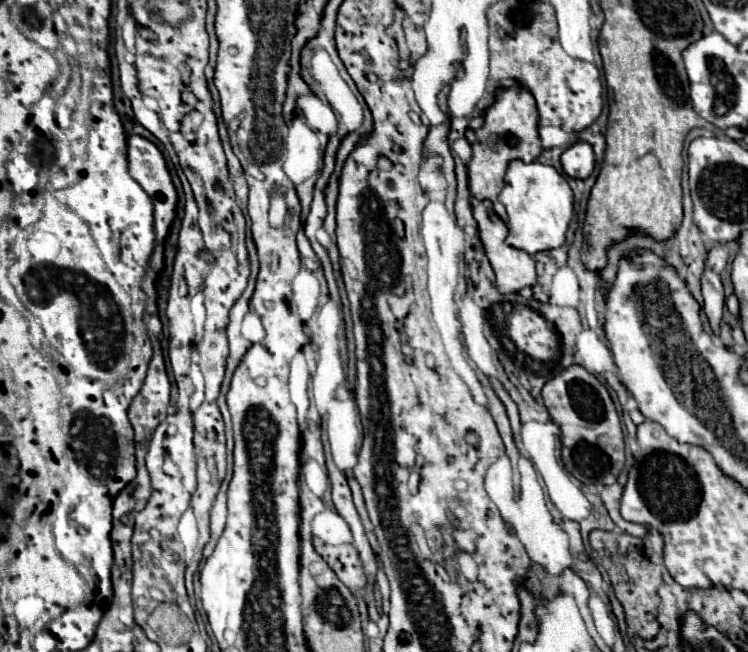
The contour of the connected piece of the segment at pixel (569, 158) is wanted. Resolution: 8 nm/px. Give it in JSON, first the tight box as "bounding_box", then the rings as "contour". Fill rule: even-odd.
{"bounding_box":[561,140,595,178],"contour":[[[577,140],[561,154],[561,164],[567,176],[571,178],[587,178],[595,168],[595,156],[591,144],[585,140]]]}

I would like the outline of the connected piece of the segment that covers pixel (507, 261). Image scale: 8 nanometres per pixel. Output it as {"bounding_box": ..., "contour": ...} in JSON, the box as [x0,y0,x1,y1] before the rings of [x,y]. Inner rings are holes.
{"bounding_box":[473,200,537,294],"contour":[[[473,200],[473,216],[479,224],[479,236],[485,248],[485,254],[493,266],[495,272],[495,286],[501,294],[509,294],[509,292],[519,292],[525,286],[533,286],[537,282],[537,272],[535,272],[535,260],[531,254],[513,248],[505,242],[507,238],[507,224],[495,214],[491,200]]]}

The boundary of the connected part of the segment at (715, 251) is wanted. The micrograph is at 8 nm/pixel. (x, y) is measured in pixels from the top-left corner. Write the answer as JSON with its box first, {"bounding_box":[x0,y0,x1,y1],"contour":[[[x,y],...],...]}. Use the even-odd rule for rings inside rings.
{"bounding_box":[705,244,727,272],"contour":[[[713,244],[707,250],[707,258],[705,258],[705,266],[711,268],[713,272],[721,272],[727,266],[727,250],[723,244]]]}

